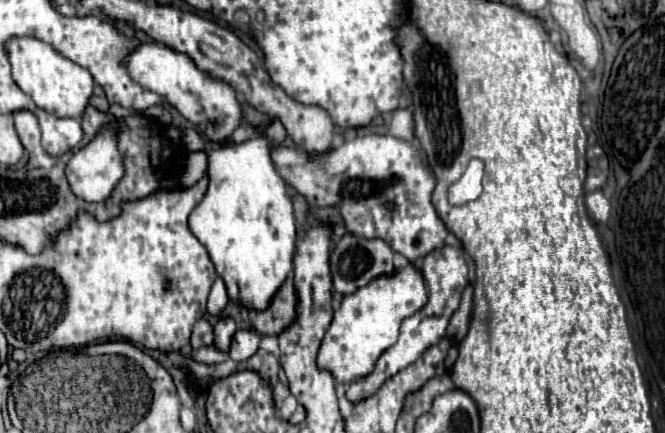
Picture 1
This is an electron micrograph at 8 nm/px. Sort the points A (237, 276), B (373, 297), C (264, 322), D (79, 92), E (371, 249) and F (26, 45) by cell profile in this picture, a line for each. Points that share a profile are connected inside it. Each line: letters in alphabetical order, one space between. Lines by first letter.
A
B
C
D F
E

